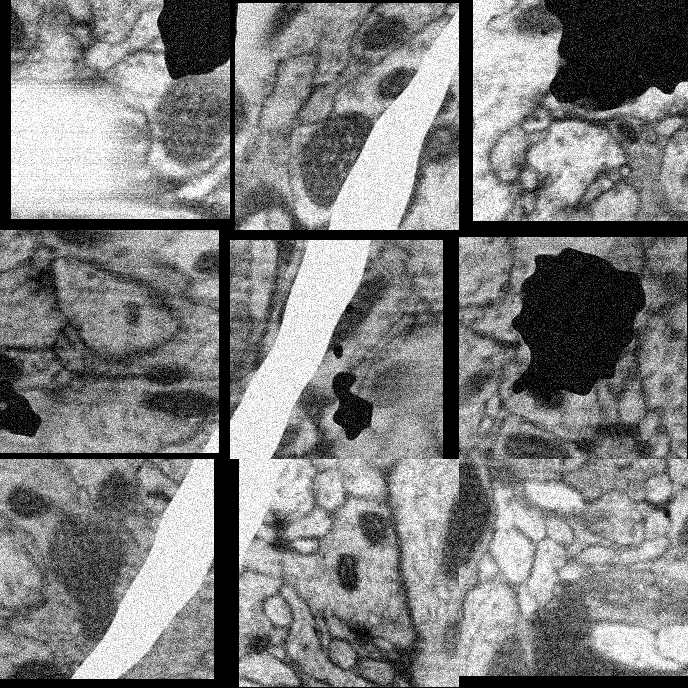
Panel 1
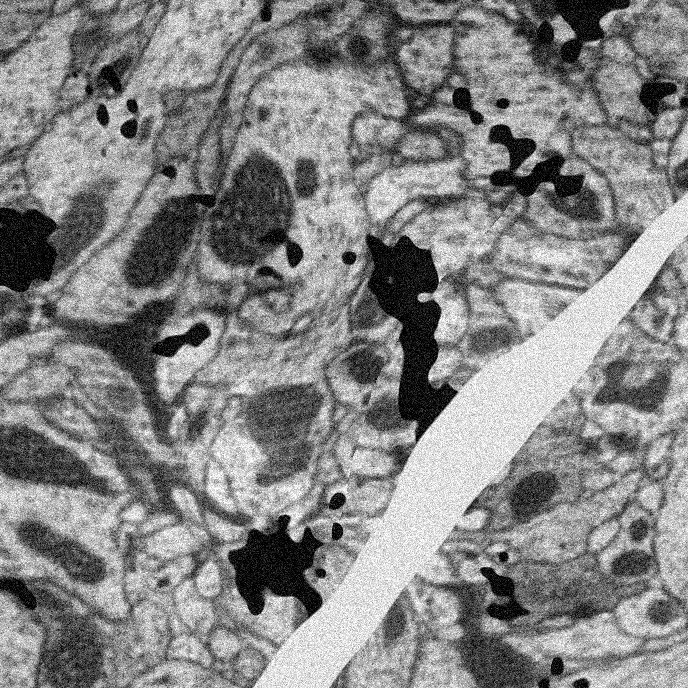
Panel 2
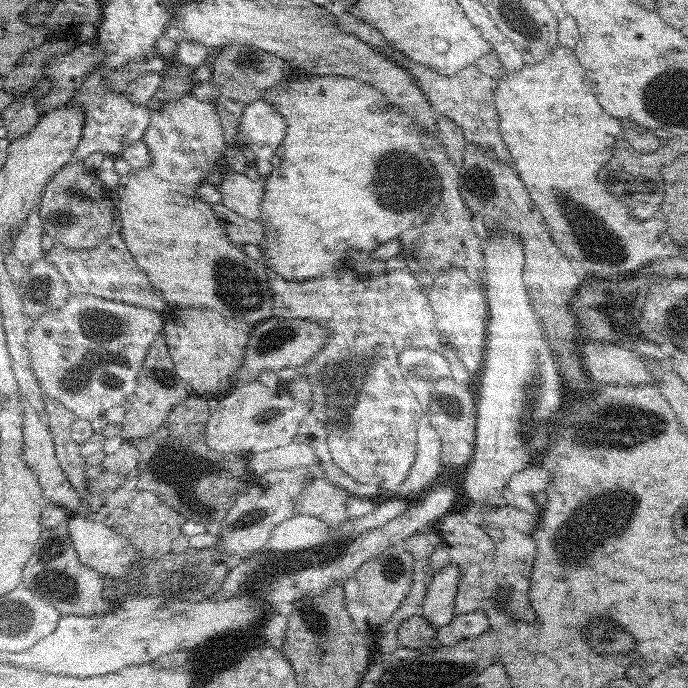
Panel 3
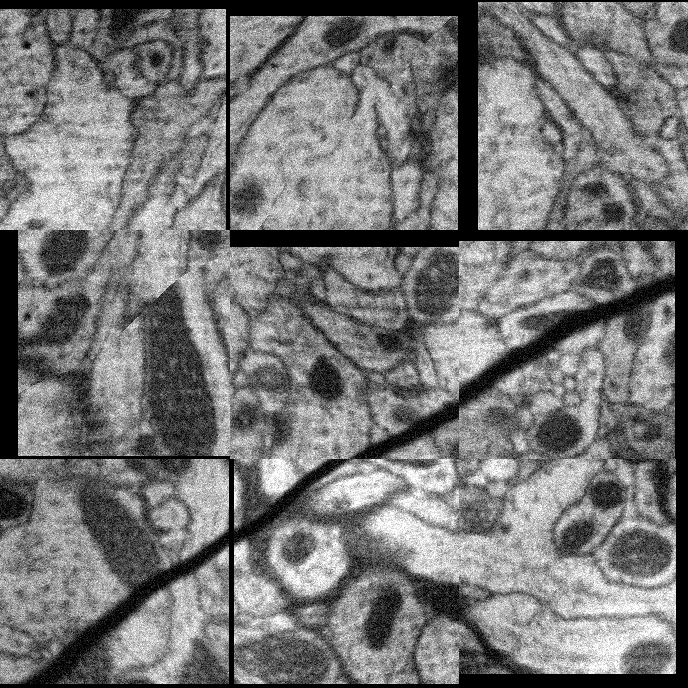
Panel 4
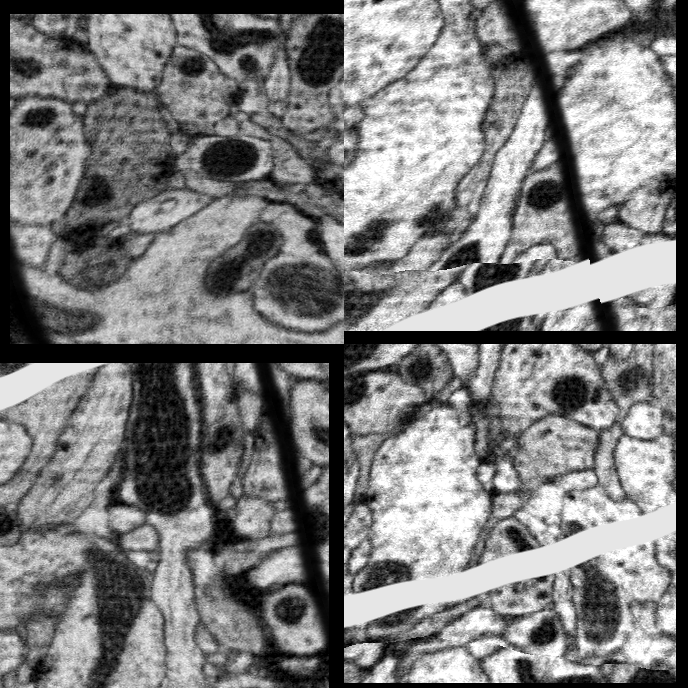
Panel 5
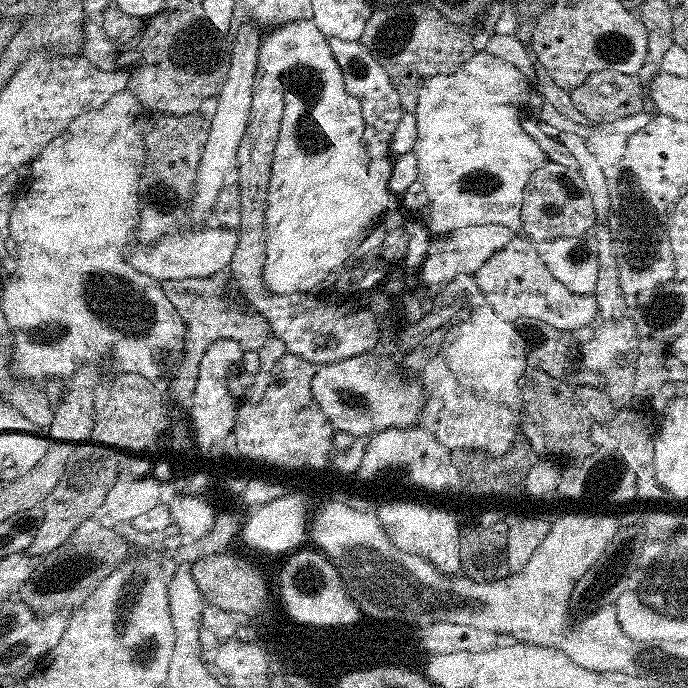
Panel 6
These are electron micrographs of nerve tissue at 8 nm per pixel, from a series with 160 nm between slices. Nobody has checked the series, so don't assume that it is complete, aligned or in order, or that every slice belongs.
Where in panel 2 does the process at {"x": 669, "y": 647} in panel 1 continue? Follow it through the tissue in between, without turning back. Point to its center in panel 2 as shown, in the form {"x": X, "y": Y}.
{"x": 652, "y": 613}

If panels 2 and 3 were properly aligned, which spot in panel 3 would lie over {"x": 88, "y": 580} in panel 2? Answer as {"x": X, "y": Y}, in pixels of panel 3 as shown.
{"x": 575, "y": 549}

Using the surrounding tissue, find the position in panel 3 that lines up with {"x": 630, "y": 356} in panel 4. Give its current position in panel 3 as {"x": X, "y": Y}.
{"x": 45, "y": 410}

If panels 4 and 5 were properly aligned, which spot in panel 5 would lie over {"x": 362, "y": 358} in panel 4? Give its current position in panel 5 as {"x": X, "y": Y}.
{"x": 16, "y": 18}

